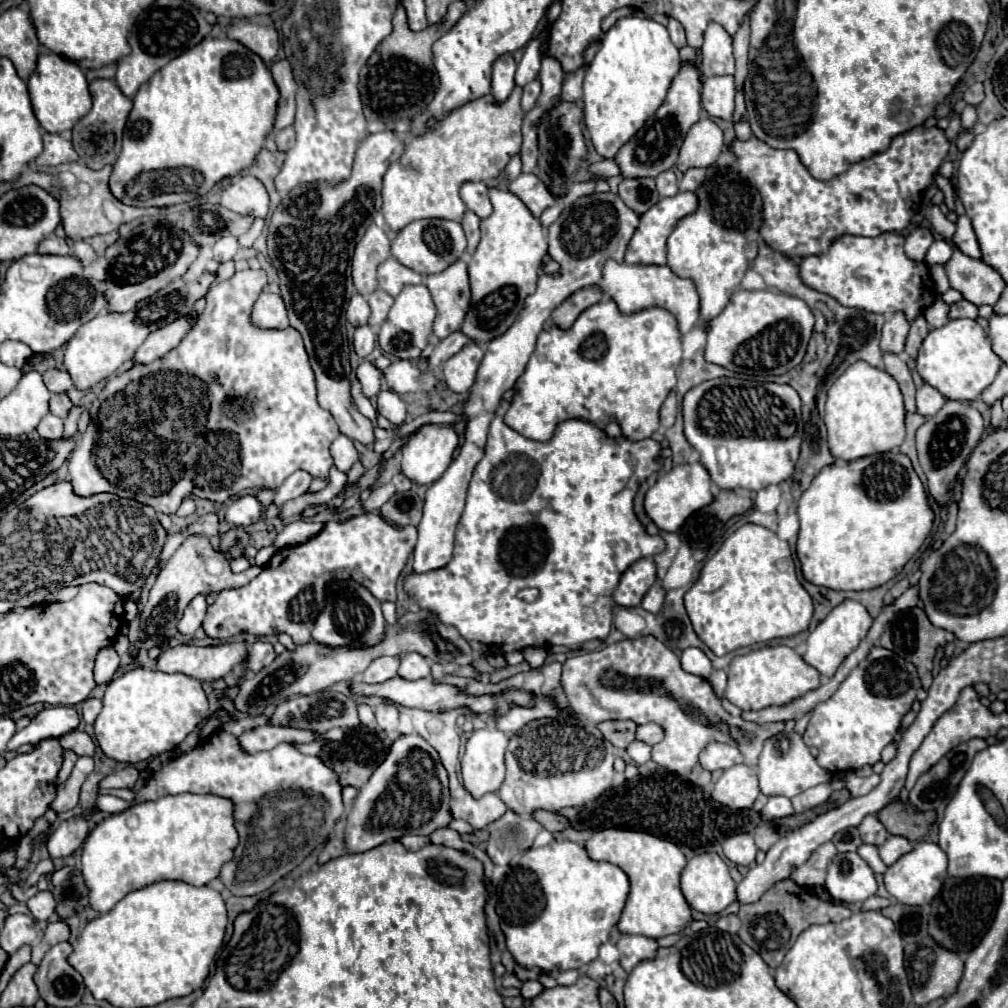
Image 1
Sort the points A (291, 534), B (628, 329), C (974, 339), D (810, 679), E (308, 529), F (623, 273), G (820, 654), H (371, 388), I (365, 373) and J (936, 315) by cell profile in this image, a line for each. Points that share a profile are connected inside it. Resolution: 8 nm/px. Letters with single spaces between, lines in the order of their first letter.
A E
B
C
D
F
G
H I
J

